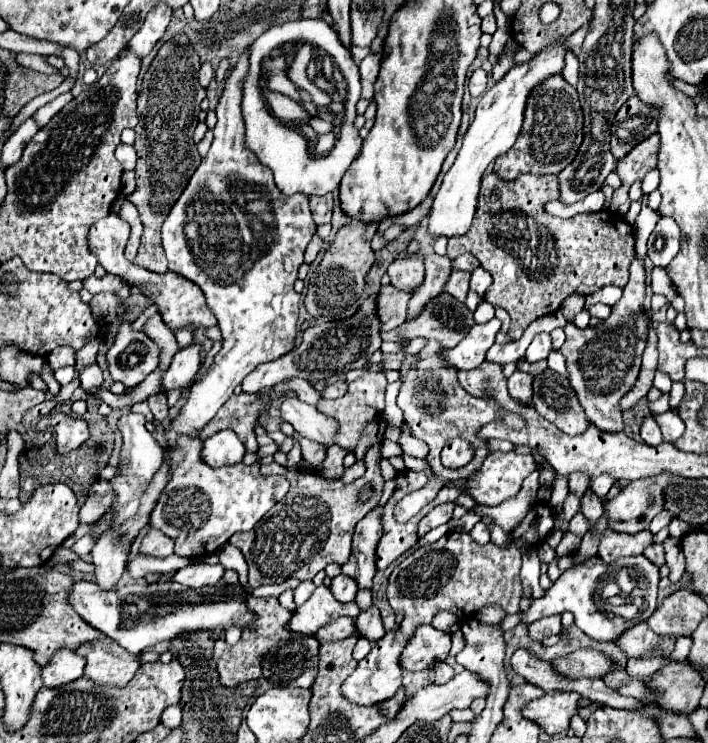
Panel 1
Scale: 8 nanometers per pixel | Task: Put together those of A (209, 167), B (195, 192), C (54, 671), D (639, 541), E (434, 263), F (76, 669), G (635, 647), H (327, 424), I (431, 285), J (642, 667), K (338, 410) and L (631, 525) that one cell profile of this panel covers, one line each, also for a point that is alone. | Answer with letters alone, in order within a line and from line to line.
A B
C F
D
E I
G
H
J
K
L

